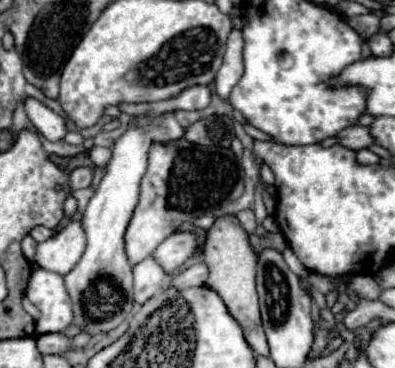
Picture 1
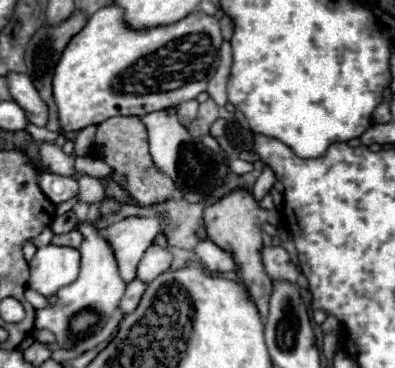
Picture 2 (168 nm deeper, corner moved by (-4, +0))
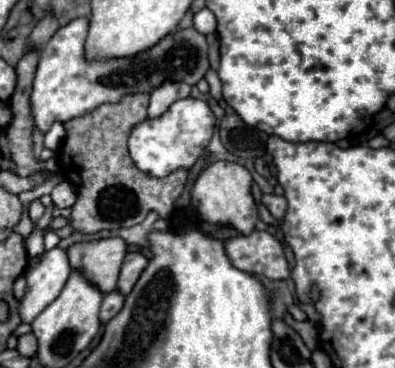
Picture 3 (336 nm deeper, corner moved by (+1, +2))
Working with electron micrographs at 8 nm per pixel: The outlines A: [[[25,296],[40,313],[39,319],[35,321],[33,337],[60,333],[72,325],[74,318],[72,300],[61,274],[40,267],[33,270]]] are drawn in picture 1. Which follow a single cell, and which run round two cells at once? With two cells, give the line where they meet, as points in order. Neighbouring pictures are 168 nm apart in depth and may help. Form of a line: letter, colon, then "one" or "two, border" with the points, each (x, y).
A: one

